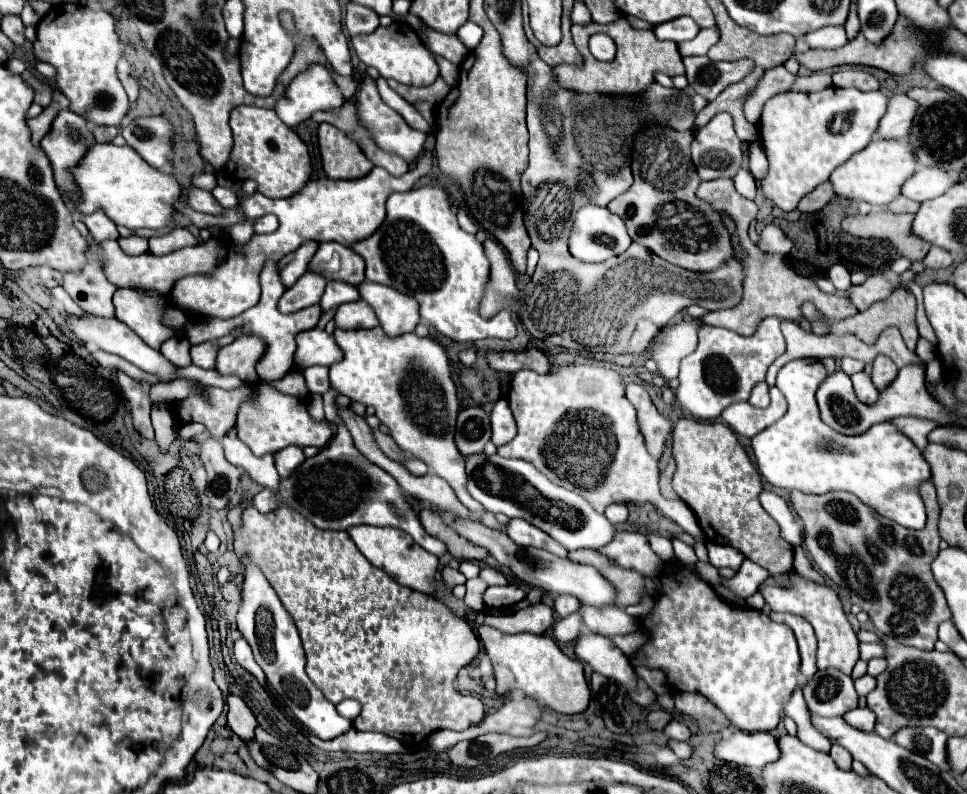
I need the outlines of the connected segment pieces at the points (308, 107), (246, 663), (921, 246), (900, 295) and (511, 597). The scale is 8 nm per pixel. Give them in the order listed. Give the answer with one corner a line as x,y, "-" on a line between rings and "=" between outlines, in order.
311,64
305,72
299,72
285,88
285,94
275,104
277,116
287,126
305,122
317,110
333,110
345,104
345,96
331,78
331,72
323,64
=
239,638
239,640
235,642
233,652
235,652
237,662
239,662
245,670
249,670
249,672
259,680
259,684
265,684
265,674
263,674
261,666
255,662
253,652
251,652
251,648
249,648
249,644
247,644
247,640
245,640
245,638
=
879,208
871,214
847,216
841,228
859,238
889,240
905,258
919,262
929,252
931,244
911,234
915,214
893,214
887,208
=
899,288
895,290
887,300
881,300
877,304
873,304
871,308
867,308
865,312
857,312
855,316
851,318
845,318
845,320
825,320
829,324
829,332
831,334
837,334
837,336
845,336
845,334
855,334
859,340
863,340
865,344
875,344
879,334
889,328
889,326
895,326
899,328
899,332
903,334
903,340
907,344
907,348
911,352
915,352
915,346
917,346
917,338
919,338
919,332
917,332
917,322
915,322
915,296
907,290
907,288
=
508,584
488,587
483,594
483,600
485,605
491,609
511,608
525,596
527,596
527,592
521,586

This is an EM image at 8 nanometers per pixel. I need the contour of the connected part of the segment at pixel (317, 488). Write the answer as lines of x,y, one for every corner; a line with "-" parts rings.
339,426
333,440
329,440
329,444
321,448
317,456
307,458
295,470
293,476
289,476
287,480
281,480
279,494
273,494
269,488
263,488
253,498
253,506
263,514
275,510
281,502
299,510
317,528
347,530
357,524
393,526
411,534
413,540
419,546
423,546
427,552
435,552
435,554
447,552
445,542
437,540
435,536
429,536
425,528
421,528
421,522
417,520
417,514
411,502
403,496
395,478
389,476
385,470
377,468
377,464
369,462
353,446
353,440
349,440
349,432
345,426

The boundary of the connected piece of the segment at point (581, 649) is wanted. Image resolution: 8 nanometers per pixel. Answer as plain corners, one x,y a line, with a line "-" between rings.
583,630
577,638
575,654
579,660
591,664
595,672
621,682
627,692
637,690
637,674
629,658
611,642
611,638

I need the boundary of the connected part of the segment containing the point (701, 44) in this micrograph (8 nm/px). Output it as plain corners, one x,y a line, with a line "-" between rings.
713,26
709,30
701,30
695,38
695,54
707,54
707,50
719,42
719,28

